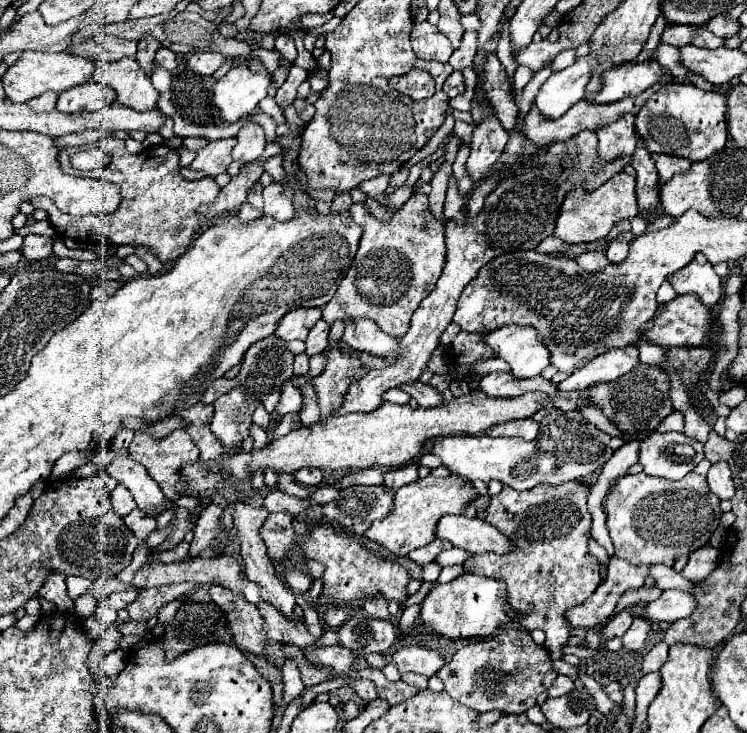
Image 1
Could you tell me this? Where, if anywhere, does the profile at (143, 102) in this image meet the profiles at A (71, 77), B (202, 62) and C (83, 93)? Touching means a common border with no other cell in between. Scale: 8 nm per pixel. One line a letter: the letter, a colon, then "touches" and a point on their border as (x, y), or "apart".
A: touches (94, 71)
B: apart
C: touches (107, 85)

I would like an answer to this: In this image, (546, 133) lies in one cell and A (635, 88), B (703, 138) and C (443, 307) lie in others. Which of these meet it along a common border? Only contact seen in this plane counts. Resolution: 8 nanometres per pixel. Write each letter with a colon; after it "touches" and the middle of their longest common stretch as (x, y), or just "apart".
A: touches (627, 96)
B: touches (652, 93)
C: touches (551, 142)

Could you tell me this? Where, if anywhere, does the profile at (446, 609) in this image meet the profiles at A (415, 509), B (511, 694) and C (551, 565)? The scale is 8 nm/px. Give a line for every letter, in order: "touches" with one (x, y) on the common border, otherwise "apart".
A: apart
B: touches (485, 638)
C: touches (504, 586)

